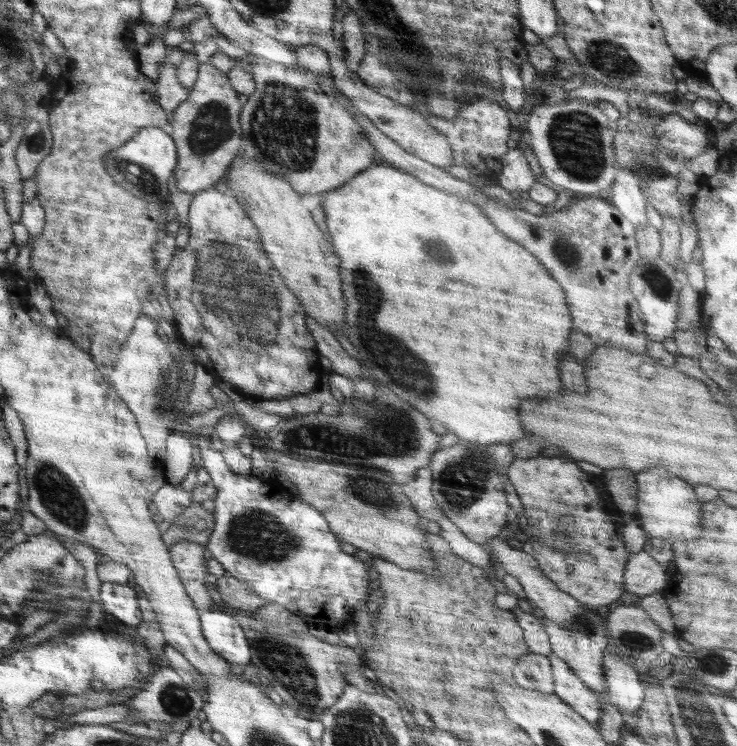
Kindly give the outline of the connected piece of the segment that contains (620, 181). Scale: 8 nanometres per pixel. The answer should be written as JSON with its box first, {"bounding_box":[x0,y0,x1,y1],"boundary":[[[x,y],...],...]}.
{"bounding_box":[611,164,648,228],"boundary":[[[618,164],[616,167],[617,175],[611,184],[611,203],[633,224],[634,228],[648,223],[646,201],[638,176]]]}

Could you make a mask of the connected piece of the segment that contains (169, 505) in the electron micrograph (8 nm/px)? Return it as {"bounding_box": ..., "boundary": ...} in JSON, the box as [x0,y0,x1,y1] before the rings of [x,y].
{"bounding_box":[153,483,193,524],"boundary":[[[165,483],[154,494],[153,503],[158,509],[158,515],[166,524],[177,520],[188,506],[193,505],[191,494],[181,487]]]}

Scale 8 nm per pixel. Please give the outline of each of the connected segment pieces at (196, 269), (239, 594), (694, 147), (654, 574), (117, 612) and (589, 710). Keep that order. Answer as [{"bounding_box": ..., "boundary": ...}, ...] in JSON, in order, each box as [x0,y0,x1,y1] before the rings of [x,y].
[{"bounding_box":[165,189,325,399],"boundary":[[[204,189],[194,194],[188,213],[188,226],[190,228],[188,244],[178,249],[173,254],[168,269],[165,271],[165,288],[167,299],[172,308],[173,326],[181,342],[189,352],[195,356],[197,364],[206,367],[206,370],[218,378],[218,380],[229,382],[245,398],[262,399],[284,399],[296,395],[309,393],[314,390],[322,380],[325,371],[320,367],[320,354],[314,337],[307,329],[305,308],[301,305],[299,298],[285,285],[284,278],[280,277],[275,270],[273,262],[267,257],[267,252],[261,243],[259,232],[254,223],[247,217],[245,210],[232,195],[215,189]]]},{"bounding_box":[216,570,269,612],"boundary":[[[226,570],[223,576],[223,580],[216,580],[216,588],[220,593],[220,598],[230,609],[254,612],[269,604],[265,598],[254,594],[247,582],[234,578]]]},{"bounding_box":[655,113,712,160],"boundary":[[[670,113],[655,126],[655,134],[663,150],[675,155],[679,160],[686,160],[702,154],[712,145],[710,133],[700,123],[690,124],[684,117]]]},{"bounding_box":[623,550,670,598],"boundary":[[[644,550],[638,554],[632,554],[627,560],[623,574],[625,590],[629,590],[640,598],[664,590],[670,581],[666,571],[665,564],[654,560]]]},{"bounding_box":[100,582,142,628],"boundary":[[[113,582],[102,583],[100,602],[104,611],[122,624],[136,628],[142,622],[137,593],[129,586]]]},{"bounding_box":[547,653,603,722],"boundary":[[[550,653],[547,657],[550,659],[553,674],[553,693],[566,701],[570,708],[578,711],[588,722],[600,722],[603,699],[588,688],[556,654]]]}]

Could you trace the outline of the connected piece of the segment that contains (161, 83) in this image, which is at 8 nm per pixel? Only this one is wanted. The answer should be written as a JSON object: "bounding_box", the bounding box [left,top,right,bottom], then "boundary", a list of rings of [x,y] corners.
{"bounding_box":[155,60,189,112],"boundary":[[[169,60],[160,64],[155,81],[156,100],[167,112],[172,112],[177,106],[182,105],[189,95],[187,88],[178,80],[176,68],[177,66]]]}

